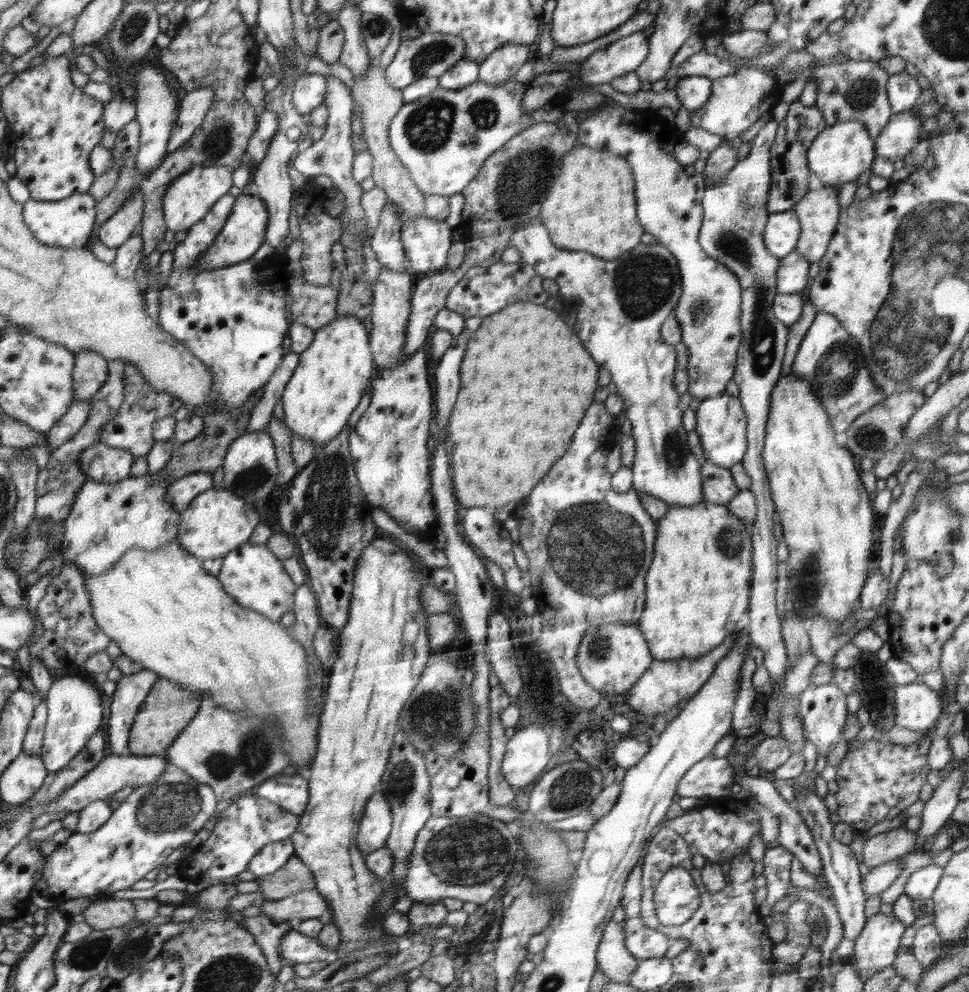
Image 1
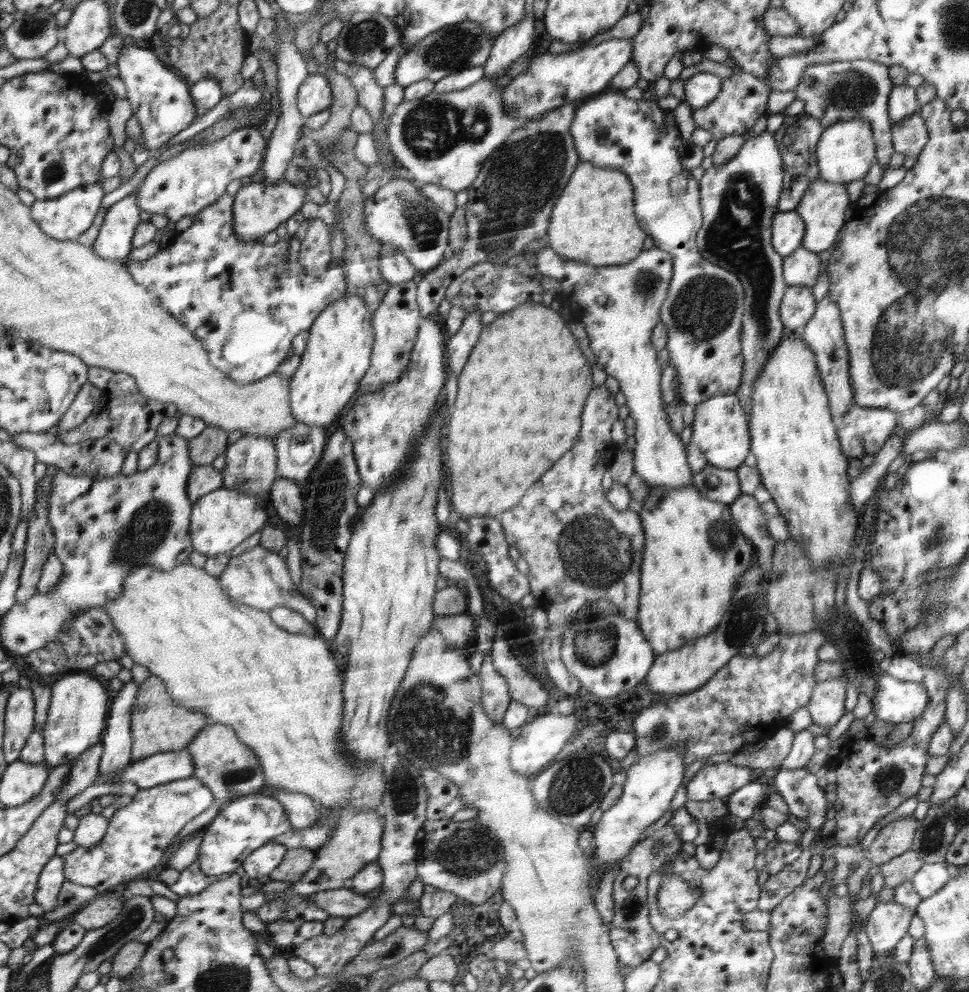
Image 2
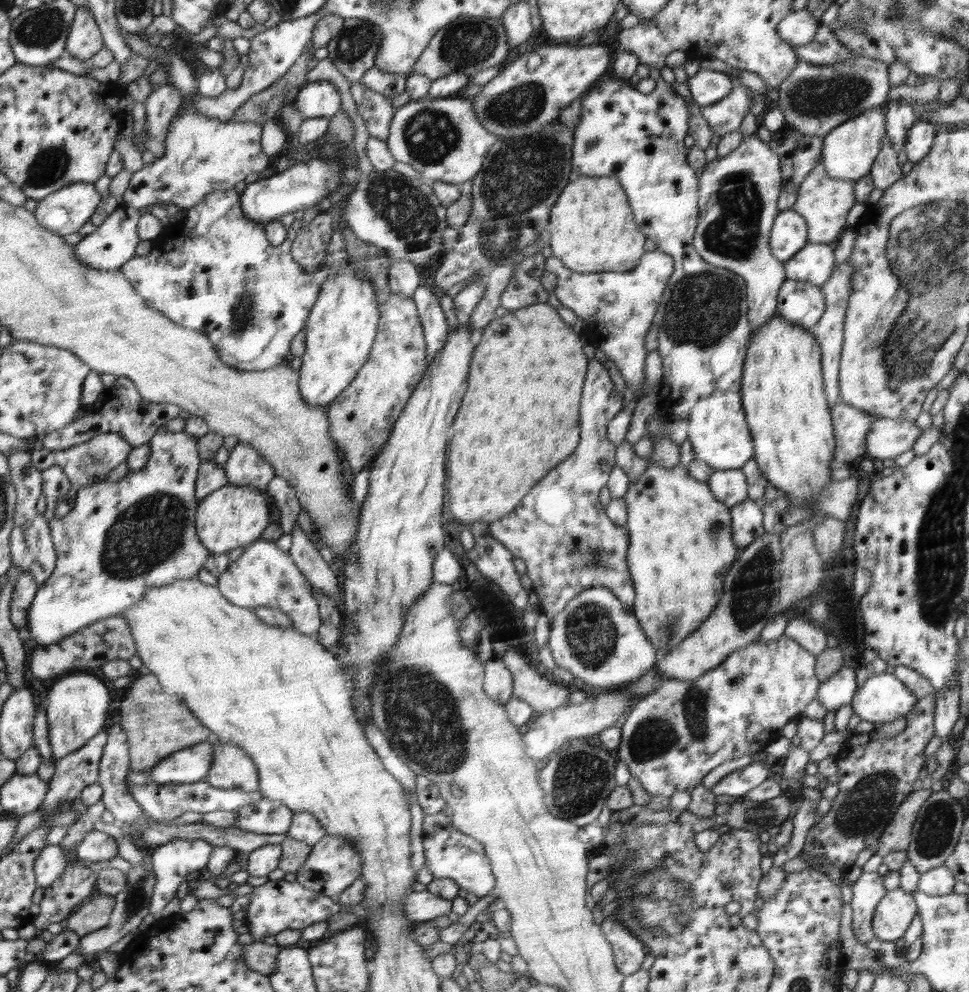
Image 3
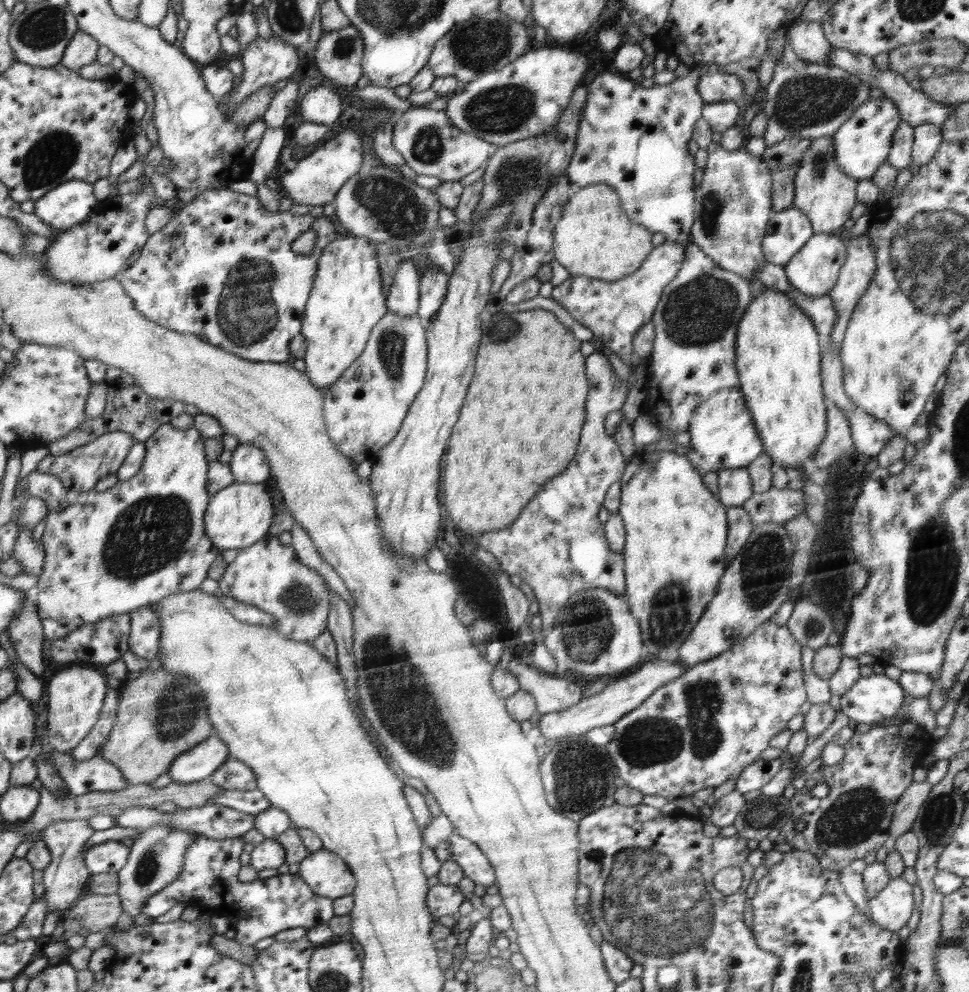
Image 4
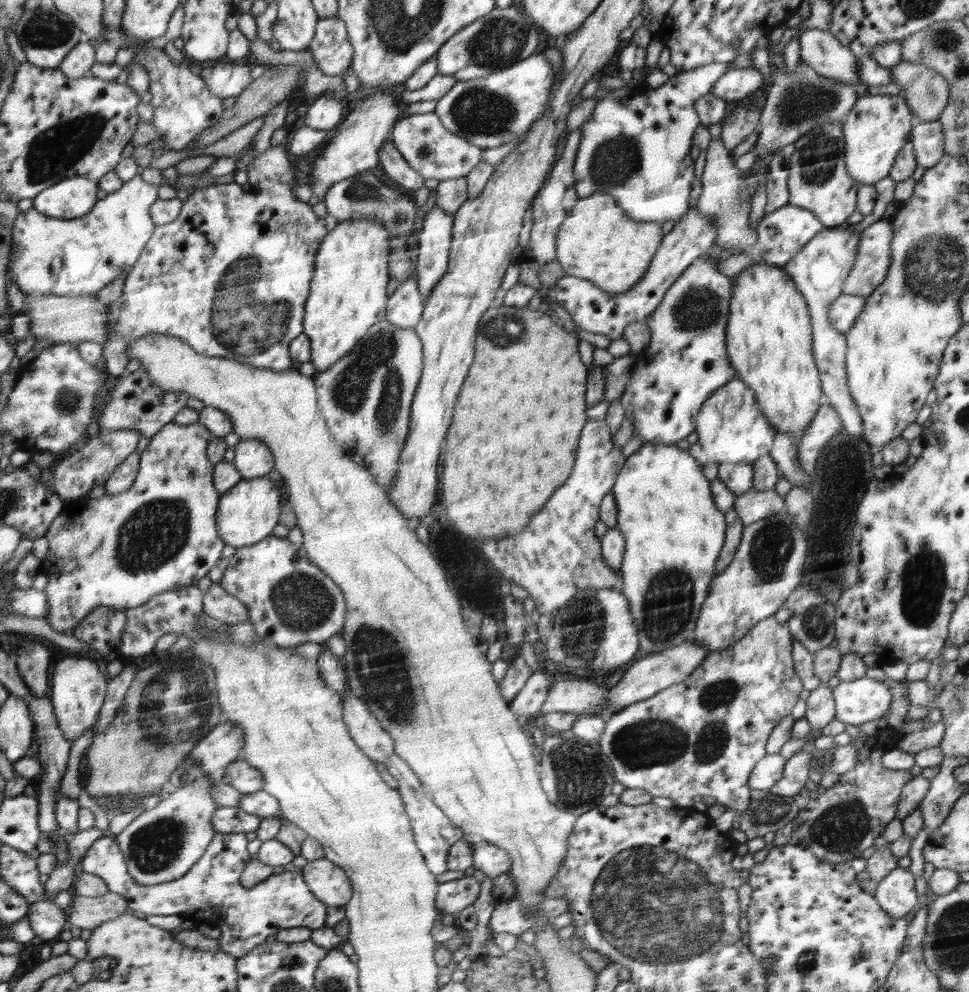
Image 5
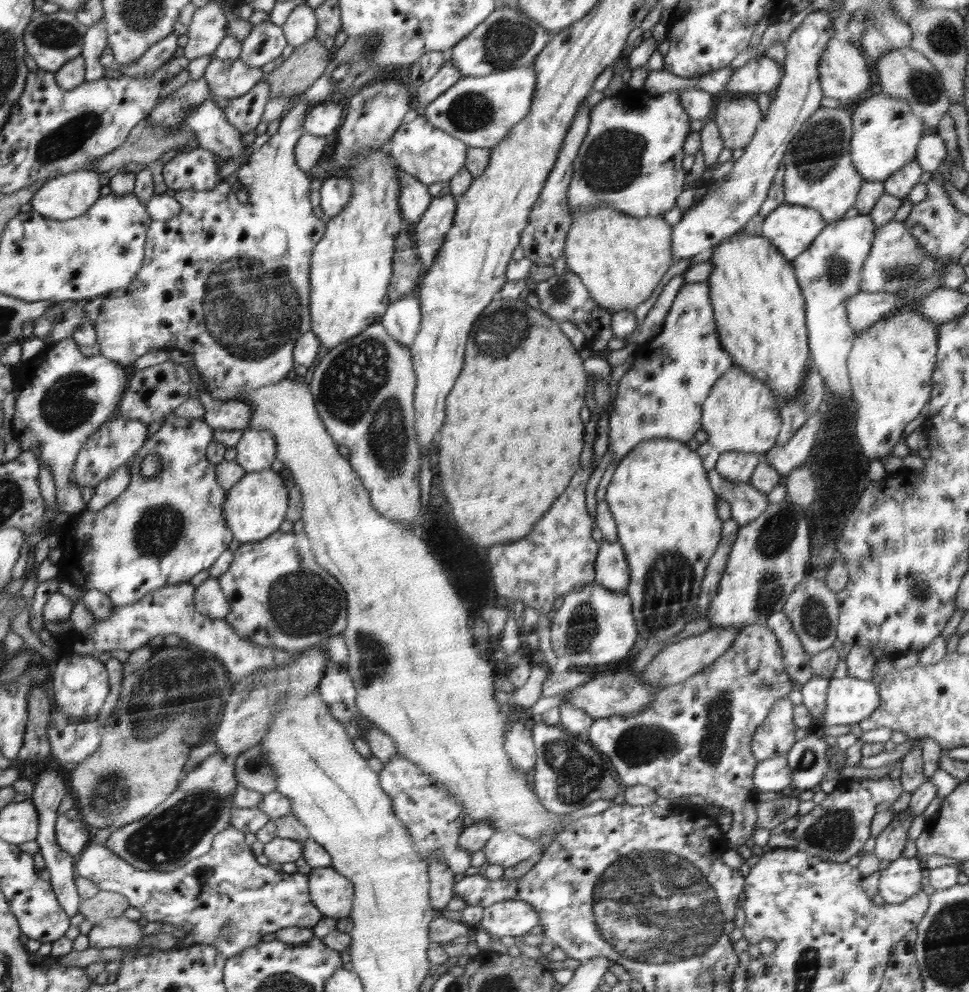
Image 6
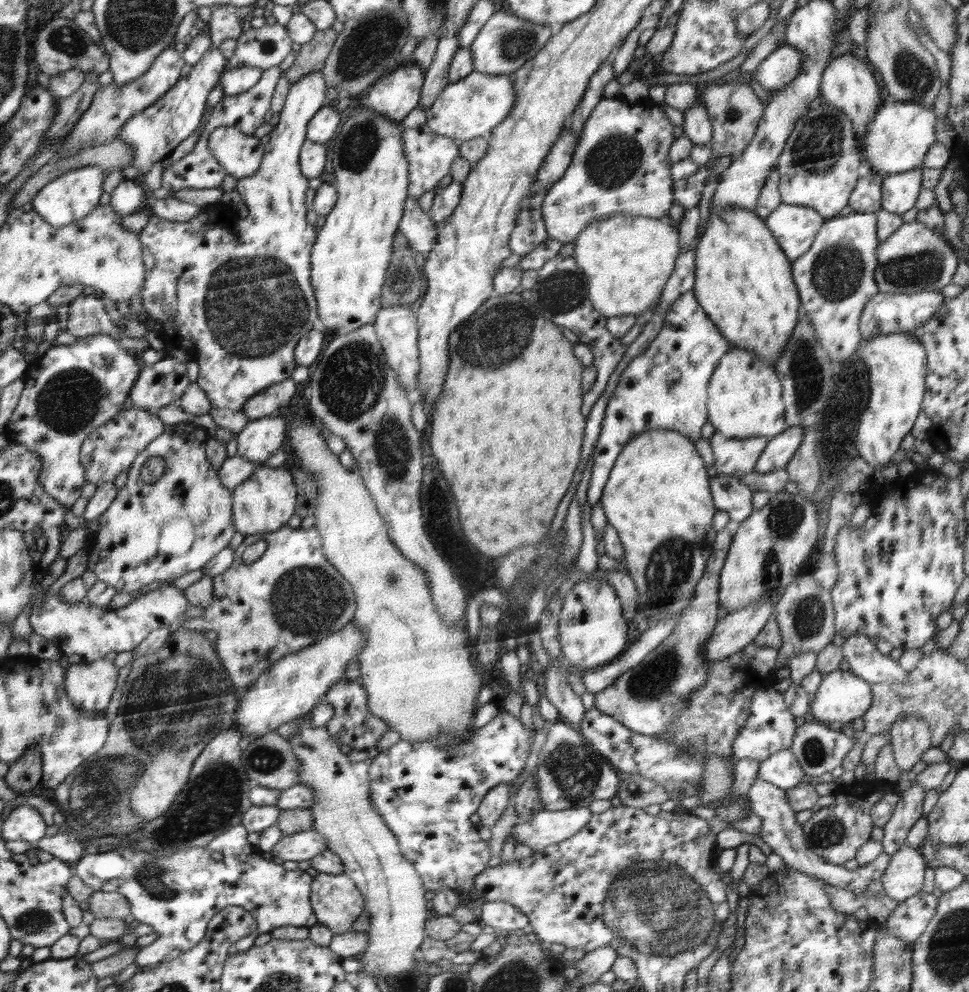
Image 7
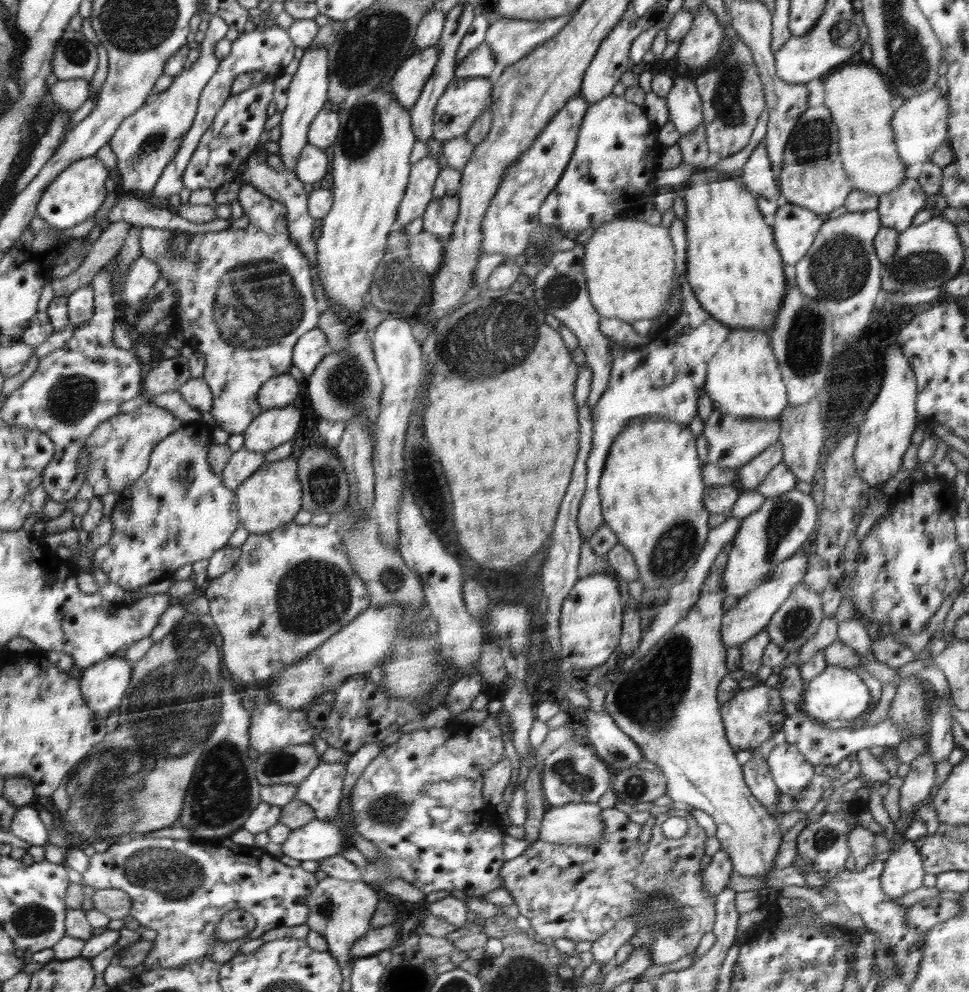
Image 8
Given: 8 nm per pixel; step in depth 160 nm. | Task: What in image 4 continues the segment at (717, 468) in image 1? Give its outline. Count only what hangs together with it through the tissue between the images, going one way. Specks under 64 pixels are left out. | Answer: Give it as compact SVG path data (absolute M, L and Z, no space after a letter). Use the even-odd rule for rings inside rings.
M745 467L717 471L719 500L726 508L737 507L753 495L752 479Z

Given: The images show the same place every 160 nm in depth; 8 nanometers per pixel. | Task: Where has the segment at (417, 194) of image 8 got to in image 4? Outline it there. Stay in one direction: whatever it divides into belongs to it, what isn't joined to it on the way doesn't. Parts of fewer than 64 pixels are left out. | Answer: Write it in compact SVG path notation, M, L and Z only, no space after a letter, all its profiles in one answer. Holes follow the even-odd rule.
M415 106L402 114L393 128L392 146L404 158L416 175L433 176L440 181L460 181L485 165L494 146L452 125L446 110L431 110Z

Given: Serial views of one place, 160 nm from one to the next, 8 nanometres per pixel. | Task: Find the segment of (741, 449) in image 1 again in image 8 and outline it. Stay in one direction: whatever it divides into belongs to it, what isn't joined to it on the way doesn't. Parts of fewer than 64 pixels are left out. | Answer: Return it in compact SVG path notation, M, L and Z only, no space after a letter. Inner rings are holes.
M744 327L731 329L732 336L727 336L728 344L724 344L720 352L715 352L716 360L712 360L712 368L707 368L704 389L711 398L714 409L720 409L723 416L730 415L734 418L780 420L779 416L789 400L771 347L770 333Z

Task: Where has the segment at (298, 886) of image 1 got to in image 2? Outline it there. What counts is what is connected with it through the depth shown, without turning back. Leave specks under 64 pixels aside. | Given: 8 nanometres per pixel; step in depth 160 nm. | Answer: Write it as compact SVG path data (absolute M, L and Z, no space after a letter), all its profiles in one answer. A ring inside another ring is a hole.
M287 848L282 863L269 878L295 883L311 870L315 863L315 854L309 848Z

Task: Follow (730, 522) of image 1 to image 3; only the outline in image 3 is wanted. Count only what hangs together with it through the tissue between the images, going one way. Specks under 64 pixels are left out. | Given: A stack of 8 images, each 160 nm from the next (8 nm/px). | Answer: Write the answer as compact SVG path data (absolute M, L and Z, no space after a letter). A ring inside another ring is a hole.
M649 462L647 469L633 483L629 484L623 499L627 504L627 523L625 524L629 538L627 565L631 581L634 582L635 593L634 605L630 611L638 618L639 624L644 624L643 632L648 632L648 640L652 640L654 648L659 652L660 661L662 661L662 657L678 647L680 643L683 643L688 636L692 635L692 632L696 632L700 628L700 624L716 610L716 606L718 606L718 602L722 600L724 594L724 577L727 575L730 566L734 564L741 549L735 545L729 506L716 498L706 482L700 482L692 478L687 467L683 467L681 464L669 469L658 463Z

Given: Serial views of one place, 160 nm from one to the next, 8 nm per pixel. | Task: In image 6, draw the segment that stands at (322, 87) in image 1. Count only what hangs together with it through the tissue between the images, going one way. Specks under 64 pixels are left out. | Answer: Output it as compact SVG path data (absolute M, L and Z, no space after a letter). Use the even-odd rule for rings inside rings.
M337 100L324 101L308 113L307 120L304 121L304 129L313 136L330 135L337 131L342 120L342 106L337 104Z

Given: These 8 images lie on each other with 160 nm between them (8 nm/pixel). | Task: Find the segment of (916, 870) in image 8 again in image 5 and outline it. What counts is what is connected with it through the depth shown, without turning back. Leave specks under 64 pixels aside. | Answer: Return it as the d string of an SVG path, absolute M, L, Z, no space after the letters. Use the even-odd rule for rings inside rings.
M894 868L877 884L873 897L881 909L890 913L894 918L904 917L916 907L917 895L915 877L906 868Z

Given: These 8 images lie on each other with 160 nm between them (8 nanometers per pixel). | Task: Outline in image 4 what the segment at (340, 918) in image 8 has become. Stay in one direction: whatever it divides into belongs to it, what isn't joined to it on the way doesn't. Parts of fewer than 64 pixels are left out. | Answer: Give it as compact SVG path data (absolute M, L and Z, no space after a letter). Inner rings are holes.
M325 848L311 852L298 874L314 894L332 900L352 894L358 882L343 857Z

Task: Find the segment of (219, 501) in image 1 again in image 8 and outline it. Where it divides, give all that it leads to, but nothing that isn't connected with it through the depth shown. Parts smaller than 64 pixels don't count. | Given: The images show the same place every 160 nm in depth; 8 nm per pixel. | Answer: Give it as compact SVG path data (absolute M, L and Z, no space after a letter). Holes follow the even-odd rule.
M291 456L276 462L262 463L235 491L240 520L243 527L252 534L275 531L291 523L302 510L302 491L296 474L296 460Z

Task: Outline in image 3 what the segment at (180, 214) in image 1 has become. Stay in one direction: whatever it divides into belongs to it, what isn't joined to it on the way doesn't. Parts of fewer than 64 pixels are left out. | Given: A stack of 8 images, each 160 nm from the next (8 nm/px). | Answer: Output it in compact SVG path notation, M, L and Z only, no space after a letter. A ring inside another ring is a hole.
M186 108L174 120L172 128L168 128L168 134L163 138L166 142L164 156L133 174L128 190L120 199L121 203L124 206L130 205L146 211L154 204L166 206L170 202L176 204L180 209L189 209L212 192L234 189L236 184L244 181L248 175L262 173L270 165L268 156L262 151L262 128L262 125L254 124L254 122L228 123L217 118L198 116L194 112L194 108Z

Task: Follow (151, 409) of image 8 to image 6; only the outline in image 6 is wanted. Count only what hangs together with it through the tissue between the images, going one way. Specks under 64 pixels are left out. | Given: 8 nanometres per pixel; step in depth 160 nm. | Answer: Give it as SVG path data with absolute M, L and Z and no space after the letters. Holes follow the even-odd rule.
M116 417L116 420L109 420L103 424L94 435L88 438L82 450L79 452L75 468L71 475L71 483L76 483L80 488L92 486L96 488L99 482L108 479L116 470L127 463L136 452L143 447L148 426L141 420L130 420L128 417Z

